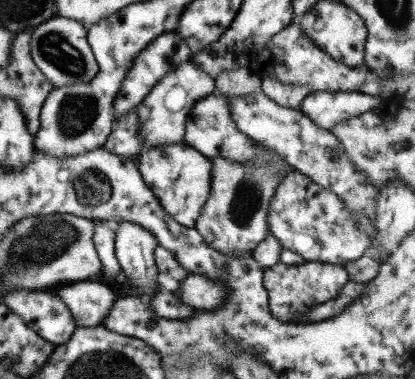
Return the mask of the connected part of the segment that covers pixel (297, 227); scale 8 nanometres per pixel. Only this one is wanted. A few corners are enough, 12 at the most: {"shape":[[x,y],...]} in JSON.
{"shape":[[292,169],[268,232],[305,261],[334,265],[370,241],[330,189]]}

